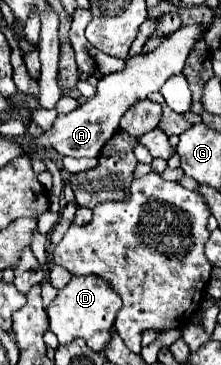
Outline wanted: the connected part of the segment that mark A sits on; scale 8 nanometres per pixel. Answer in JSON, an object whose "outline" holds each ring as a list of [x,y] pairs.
{"outline":[[[183,26],[177,32],[169,34],[163,44],[159,48],[155,48],[149,54],[139,54],[131,60],[127,60],[125,70],[103,76],[97,84],[97,96],[87,98],[87,102],[83,102],[77,110],[73,110],[67,116],[59,116],[55,126],[51,130],[47,130],[41,138],[37,138],[31,146],[31,150],[39,150],[39,148],[55,148],[61,156],[87,156],[87,158],[95,158],[101,154],[107,138],[111,138],[111,134],[117,130],[119,126],[119,118],[125,114],[125,110],[129,110],[137,100],[147,98],[153,92],[159,92],[159,88],[175,74],[179,74],[185,66],[185,60],[189,56],[191,46],[197,42],[197,38],[201,36],[203,28],[201,26]]]}

